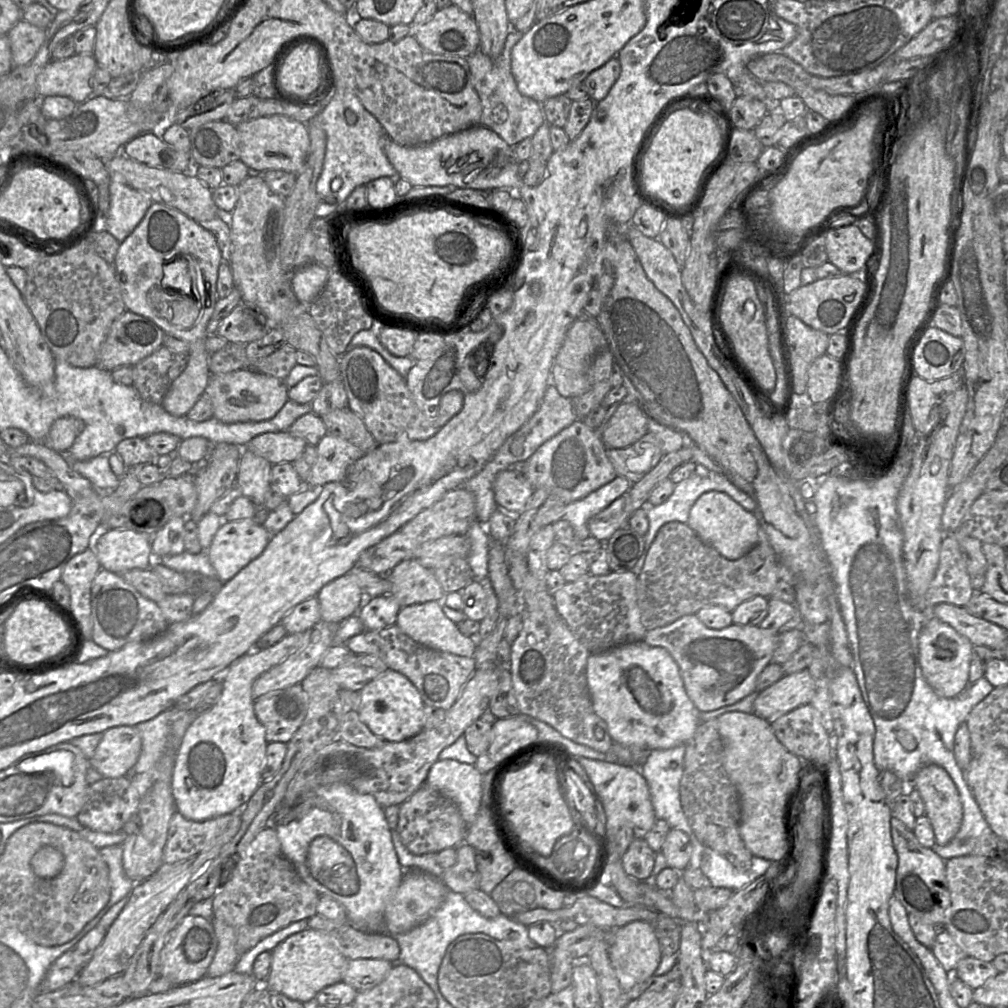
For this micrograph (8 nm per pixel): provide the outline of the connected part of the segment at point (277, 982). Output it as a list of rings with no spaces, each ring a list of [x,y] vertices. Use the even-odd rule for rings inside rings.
[[[310,928],[289,936],[271,953],[271,967],[265,986],[271,993],[283,994],[302,1003],[316,997],[325,987],[342,981],[349,960],[336,947],[331,936]]]

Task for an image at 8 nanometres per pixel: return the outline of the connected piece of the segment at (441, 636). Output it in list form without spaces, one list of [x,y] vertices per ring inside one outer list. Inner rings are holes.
[[[430,601],[402,607],[396,625],[407,636],[428,648],[474,657],[476,642],[464,636],[443,612],[443,604]]]

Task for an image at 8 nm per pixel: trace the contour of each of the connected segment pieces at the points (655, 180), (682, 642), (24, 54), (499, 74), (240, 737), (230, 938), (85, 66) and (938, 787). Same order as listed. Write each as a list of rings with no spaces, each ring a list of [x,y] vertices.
[[[688,109],[673,113],[660,128],[644,158],[641,167],[643,195],[661,202],[671,211],[688,210],[695,201],[706,169],[717,159],[720,146],[720,126],[711,114]]]
[[[692,614],[648,630],[643,640],[669,652],[679,667],[688,697],[700,712],[709,712],[735,704],[755,691],[758,675],[771,663],[779,633],[734,623],[724,629],[710,629]]]
[[[20,19],[8,32],[14,67],[29,63],[41,48],[47,29]]]
[[[510,29],[503,52],[496,59],[477,50],[466,58],[474,88],[483,108],[480,125],[497,133],[509,146],[514,147],[525,138],[533,137],[538,128],[546,121],[542,104],[522,95],[511,72],[511,52],[525,32]]]
[[[304,632],[287,634],[281,641],[270,646],[265,649],[252,649],[250,652],[244,654],[235,660],[225,671],[225,673],[221,676],[221,685],[222,692],[217,701],[217,703],[208,711],[196,715],[193,722],[187,728],[183,739],[180,743],[180,747],[175,757],[173,774],[172,774],[172,795],[174,798],[176,811],[181,813],[185,818],[193,821],[204,821],[210,818],[214,818],[217,816],[221,816],[224,814],[238,812],[240,811],[246,802],[251,798],[253,793],[259,787],[262,782],[262,770],[264,768],[265,757],[266,757],[266,749],[268,742],[266,741],[266,729],[265,727],[258,721],[255,711],[254,711],[254,702],[252,696],[252,686],[254,681],[264,672],[277,665],[283,659],[294,653],[303,642]]]
[[[212,919],[217,937],[217,949],[205,976],[214,978],[234,970],[240,957],[236,950],[235,930],[224,922]]]
[[[74,54],[66,59],[51,60],[39,73],[36,79],[40,97],[66,96],[76,103],[82,103],[93,96],[90,79],[98,64],[93,54]]]
[[[929,764],[922,767],[914,776],[912,785],[916,788],[925,806],[925,815],[930,820],[938,845],[948,844],[959,831],[963,819],[963,805],[959,791],[948,772],[939,765]]]

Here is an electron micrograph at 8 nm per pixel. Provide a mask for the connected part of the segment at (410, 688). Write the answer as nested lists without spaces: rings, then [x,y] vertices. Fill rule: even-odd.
[[[387,669],[359,691],[359,719],[386,742],[409,739],[424,729],[424,703],[417,688],[399,672]]]

